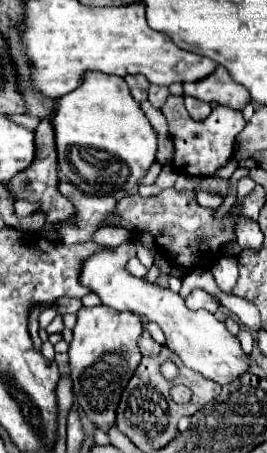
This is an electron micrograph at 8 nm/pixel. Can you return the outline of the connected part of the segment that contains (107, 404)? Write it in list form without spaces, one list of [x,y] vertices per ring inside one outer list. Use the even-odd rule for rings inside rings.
[[[105,305],[81,307],[77,313],[77,325],[73,329],[73,341],[69,345],[73,393],[85,415],[103,431],[115,423],[119,397],[141,361],[141,351],[137,345],[141,333],[143,323],[135,313],[117,313]]]

